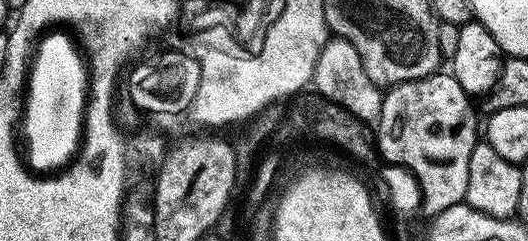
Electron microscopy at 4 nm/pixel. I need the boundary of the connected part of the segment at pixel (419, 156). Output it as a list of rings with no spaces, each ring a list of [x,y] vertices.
[[[434,70],[429,74],[415,75],[414,79],[408,82],[400,82],[399,84],[391,84],[385,89],[382,97],[382,109],[376,121],[376,152],[380,157],[383,156],[387,165],[398,165],[406,168],[415,176],[419,182],[419,190],[422,192],[421,211],[427,212],[427,217],[433,218],[439,216],[444,210],[448,210],[448,206],[456,206],[463,203],[466,199],[466,191],[468,190],[468,158],[472,158],[472,150],[475,145],[480,142],[480,120],[474,117],[474,110],[470,106],[472,104],[471,97],[467,96],[465,90],[460,86],[460,82],[456,82],[456,78],[449,71]]]

